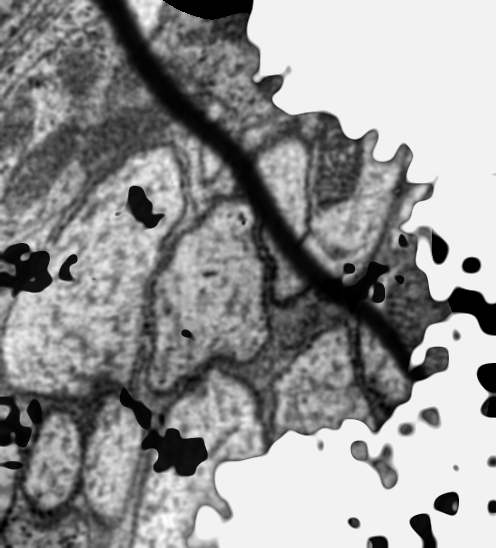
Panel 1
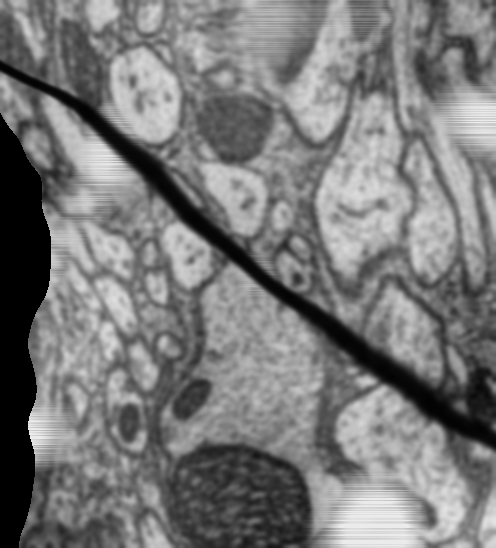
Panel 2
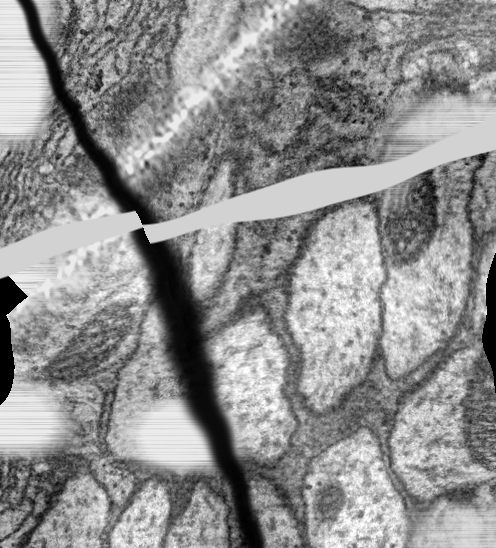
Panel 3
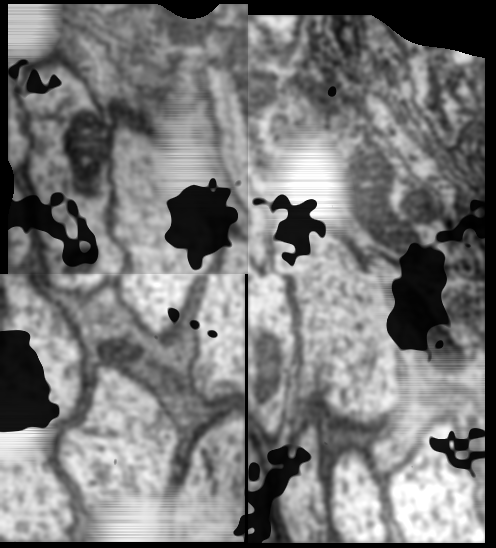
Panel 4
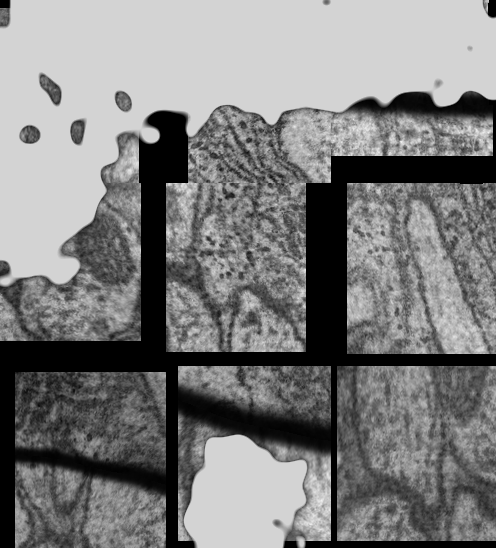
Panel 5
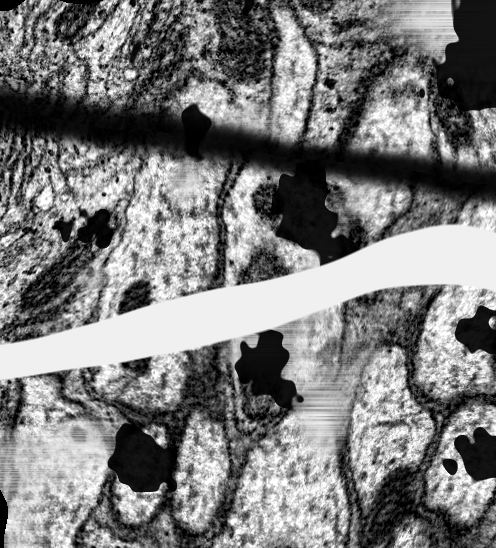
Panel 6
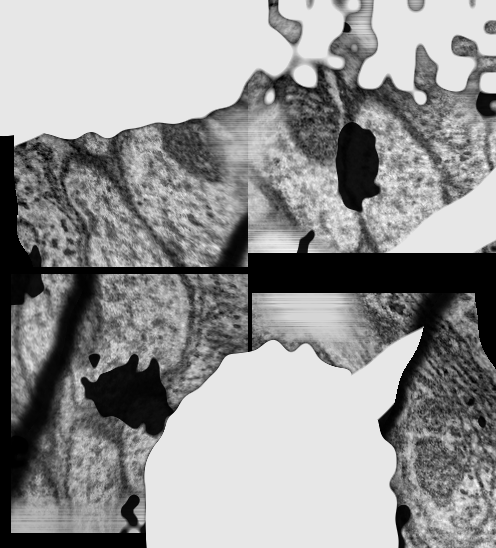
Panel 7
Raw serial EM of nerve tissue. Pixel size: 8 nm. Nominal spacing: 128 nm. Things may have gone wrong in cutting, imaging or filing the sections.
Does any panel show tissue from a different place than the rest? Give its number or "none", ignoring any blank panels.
2

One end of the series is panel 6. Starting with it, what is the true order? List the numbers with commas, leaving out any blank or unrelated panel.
6, 4, 1, 3, 7, 5

